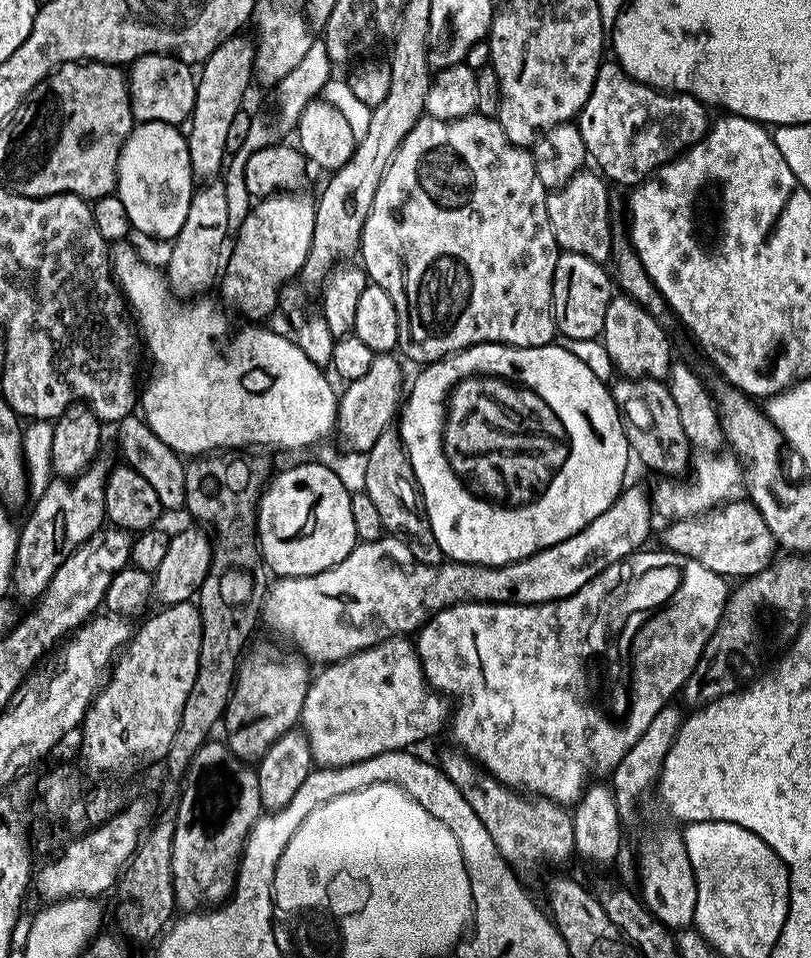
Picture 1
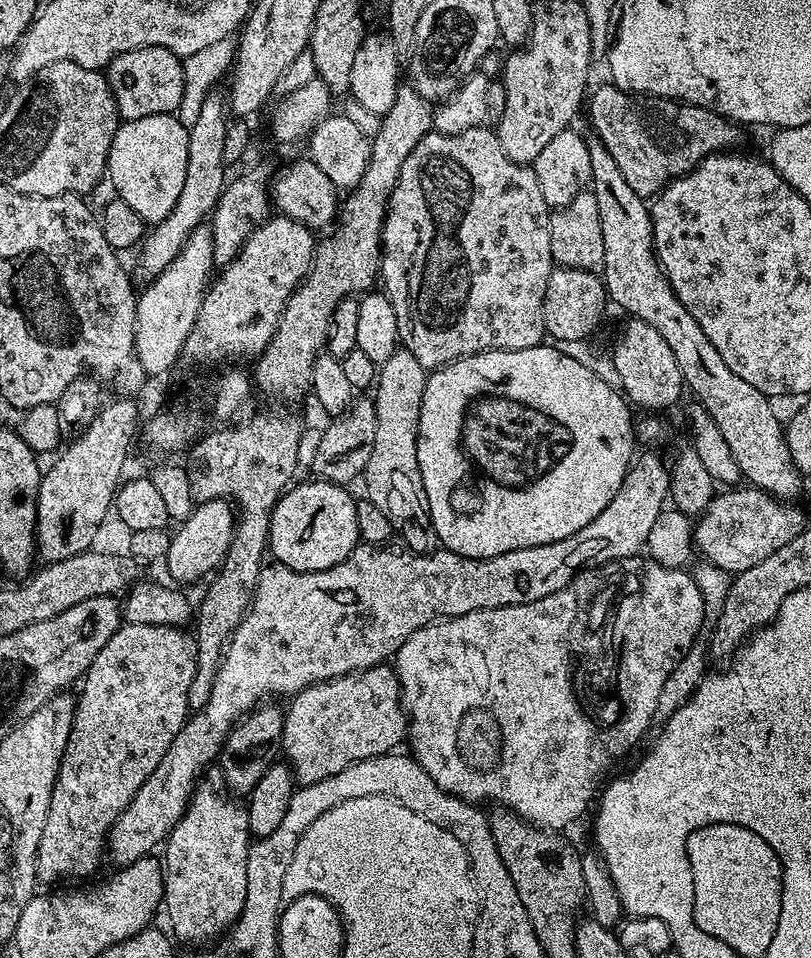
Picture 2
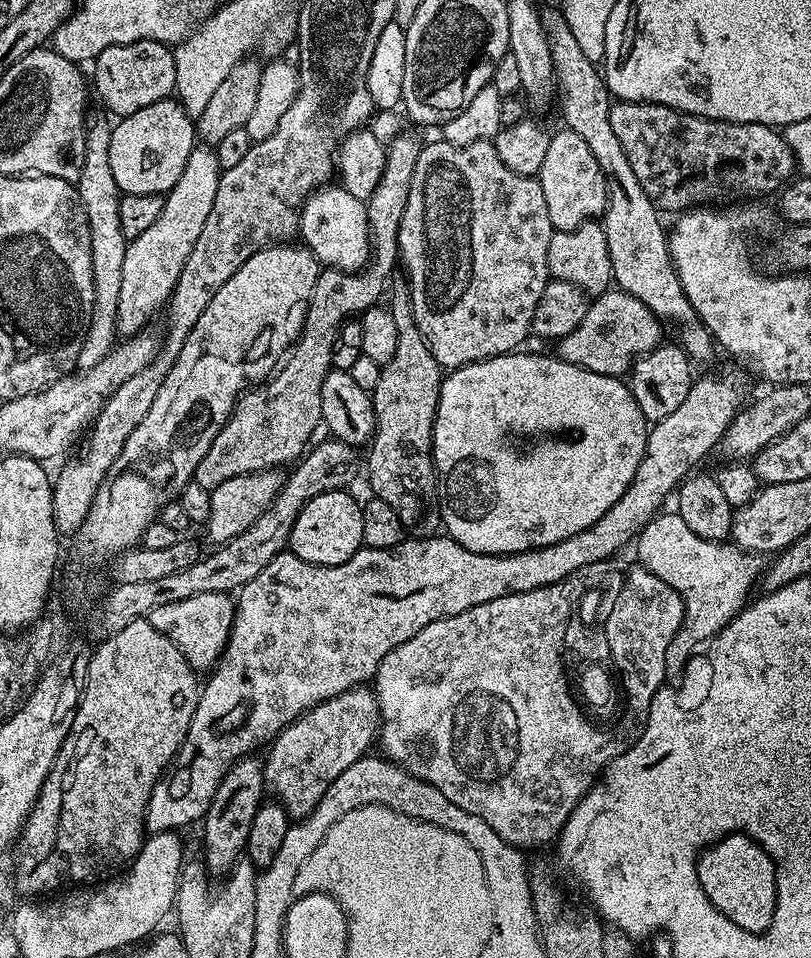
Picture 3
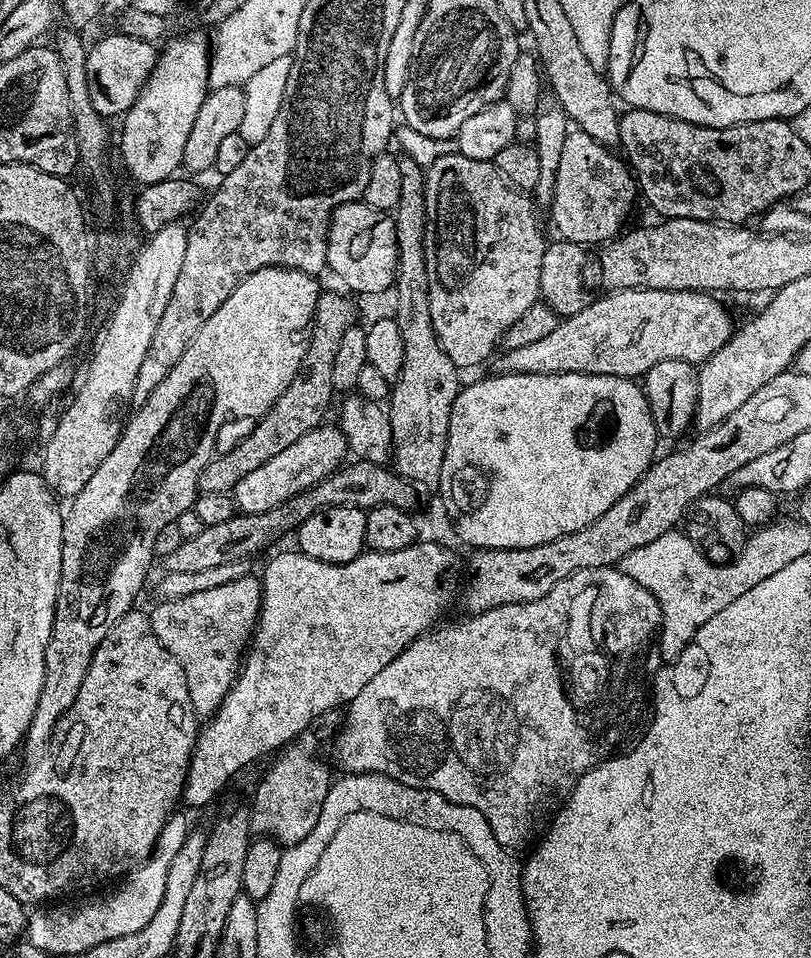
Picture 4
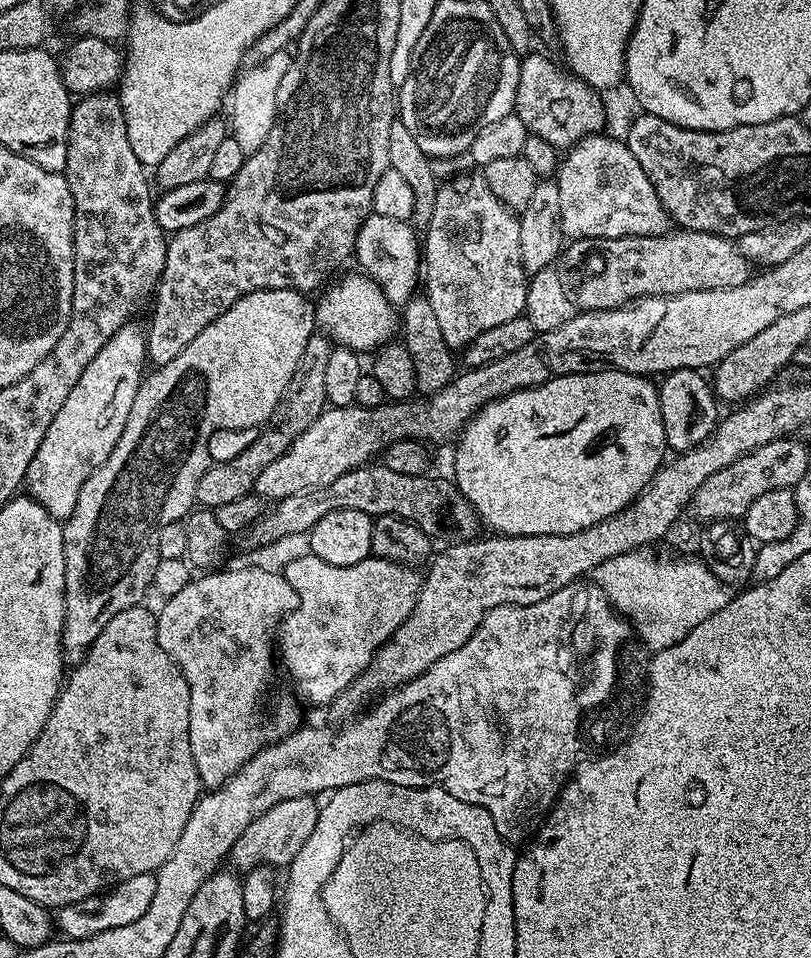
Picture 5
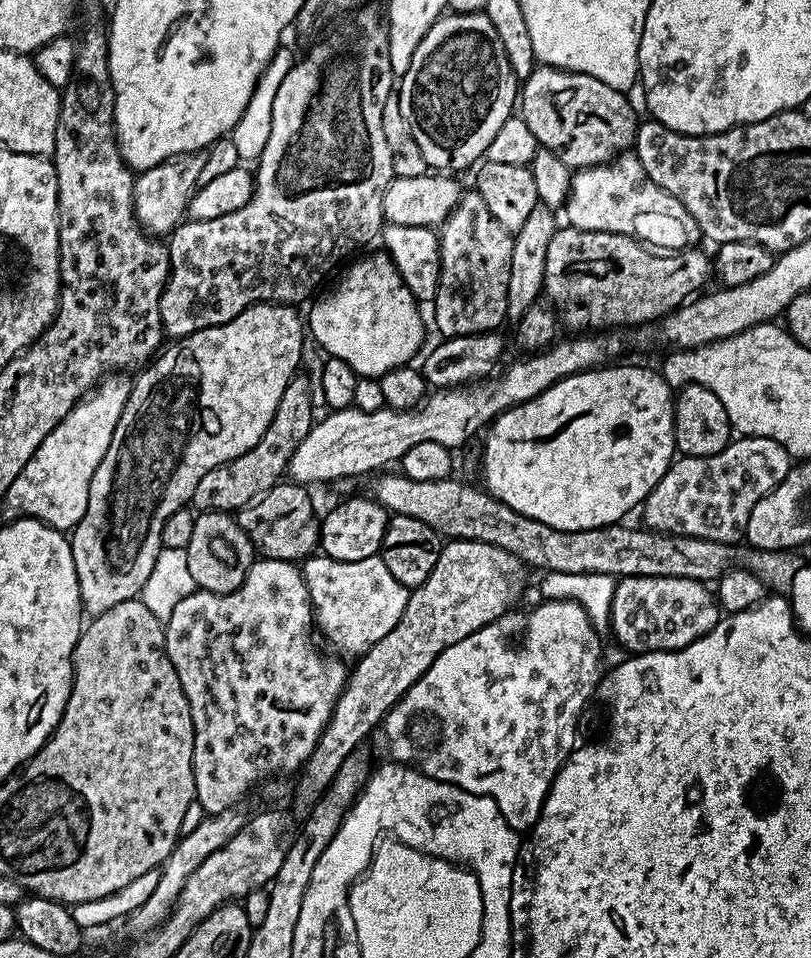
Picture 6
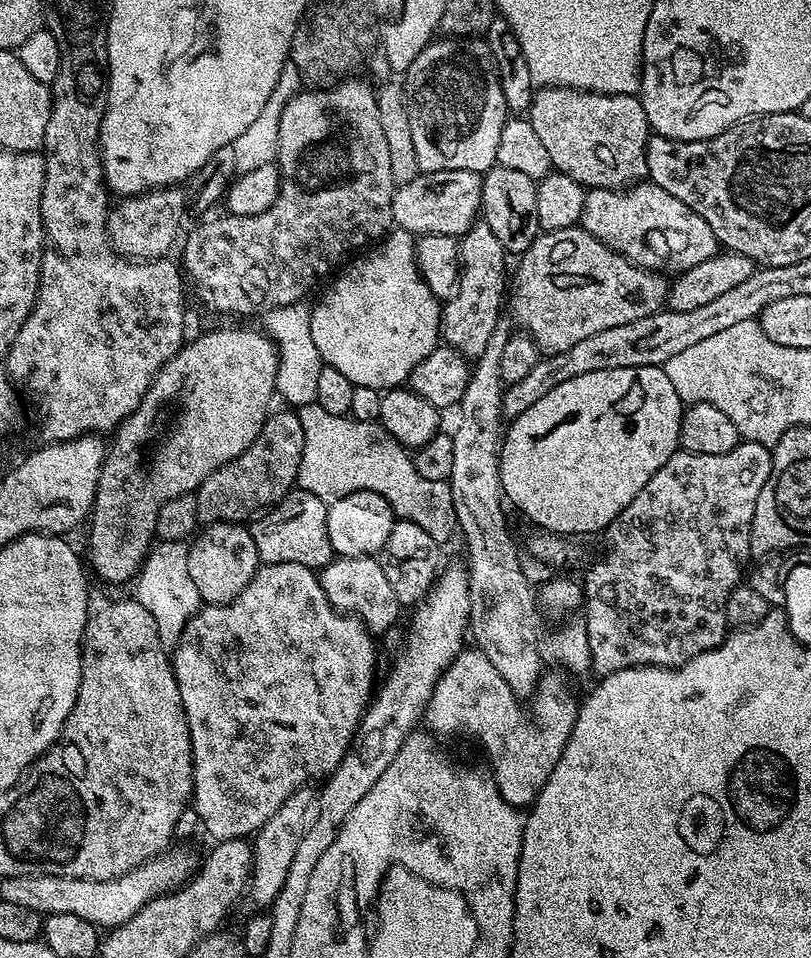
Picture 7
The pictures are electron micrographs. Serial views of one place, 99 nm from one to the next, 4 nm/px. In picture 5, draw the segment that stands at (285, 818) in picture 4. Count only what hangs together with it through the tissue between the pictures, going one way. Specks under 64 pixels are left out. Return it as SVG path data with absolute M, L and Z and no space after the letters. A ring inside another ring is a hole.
M310 796L286 798L284 802L278 802L278 806L270 806L270 810L254 818L254 822L250 822L246 830L242 830L242 838L234 842L230 853L231 867L245 873L263 864L273 866L291 864L298 850L302 850L306 838L310 838L314 830L314 822L318 822L319 813L320 804Z

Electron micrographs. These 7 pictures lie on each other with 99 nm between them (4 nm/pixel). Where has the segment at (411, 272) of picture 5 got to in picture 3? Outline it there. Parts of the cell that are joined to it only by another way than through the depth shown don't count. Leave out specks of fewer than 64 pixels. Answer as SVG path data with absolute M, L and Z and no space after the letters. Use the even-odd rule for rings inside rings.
M321 186L317 188L316 191L313 192L303 204L300 205L298 209L298 236L302 241L303 247L309 248L310 251L312 251L316 256L317 260L320 261L321 265L330 268L337 268L337 270L340 272L358 272L364 267L365 264L368 263L370 259L370 241L368 238L368 206L365 201L354 198L354 194L350 194L345 188L343 188L343 186L335 186L336 188L332 187L333 186Z

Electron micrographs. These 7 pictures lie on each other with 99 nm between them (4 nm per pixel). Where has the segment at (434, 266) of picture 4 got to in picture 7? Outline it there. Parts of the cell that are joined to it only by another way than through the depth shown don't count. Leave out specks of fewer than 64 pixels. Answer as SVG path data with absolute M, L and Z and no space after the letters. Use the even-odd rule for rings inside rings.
M483 222L472 225L470 231L459 241L460 275L456 290L442 304L442 340L449 348L456 348L463 356L480 357L490 343L494 326L502 319L500 307L505 307L504 259L506 253L494 230Z

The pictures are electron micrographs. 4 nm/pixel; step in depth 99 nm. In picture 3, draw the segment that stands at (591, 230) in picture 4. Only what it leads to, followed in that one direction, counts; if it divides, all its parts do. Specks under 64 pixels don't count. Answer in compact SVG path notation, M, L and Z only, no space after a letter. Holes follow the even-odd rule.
M567 126L561 132L550 135L550 147L546 150L546 159L542 161L539 174L542 195L546 198L546 210L550 210L550 222L557 232L574 230L589 218L600 218L608 205L608 191L602 170L590 154L590 146L574 134Z

